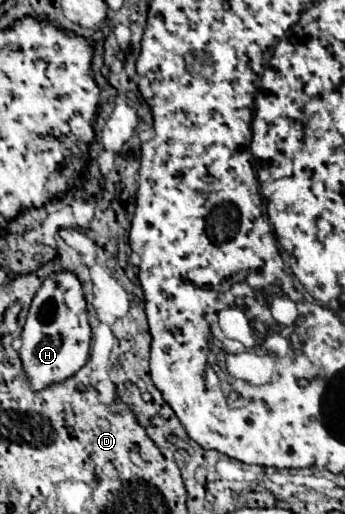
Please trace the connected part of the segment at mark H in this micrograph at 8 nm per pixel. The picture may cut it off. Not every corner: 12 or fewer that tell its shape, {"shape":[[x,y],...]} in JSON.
{"shape":[[55,272],[33,298],[19,356],[31,390],[89,360],[87,302]]}

